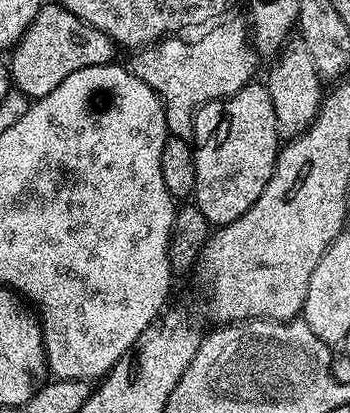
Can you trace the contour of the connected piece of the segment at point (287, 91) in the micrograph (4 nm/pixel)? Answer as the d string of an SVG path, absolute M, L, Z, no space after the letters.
M298 36L291 37L278 52L278 57L269 63L270 75L264 78L268 96L272 96L272 108L276 108L276 128L279 139L299 138L318 116L324 97L323 83L316 72L312 54L306 43Z

